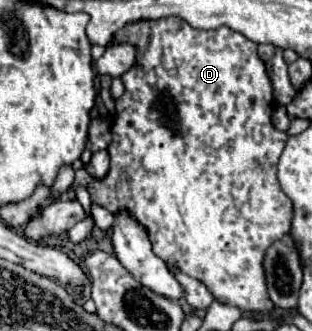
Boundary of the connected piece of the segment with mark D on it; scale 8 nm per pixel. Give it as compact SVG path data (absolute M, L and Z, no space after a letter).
M179 18L143 20L143 22L127 24L125 28L121 28L115 34L113 42L119 42L119 36L137 36L137 42L135 42L137 44L137 60L135 60L135 66L121 76L121 80L125 84L125 92L119 100L115 100L117 114L115 114L115 122L111 128L113 142L109 146L111 170L109 170L107 178L103 178L103 180L93 180L87 174L87 170L83 170L83 168L77 170L73 188L67 194L63 194L61 200L75 198L73 190L77 184L87 186L93 202L105 206L113 214L117 214L119 210L127 210L129 214L133 214L147 228L151 244L153 244L153 252L159 258L163 258L167 264L177 262L181 272L201 280L211 290L211 294L215 296L217 302L235 306L241 312L267 314L267 312L277 310L273 300L269 300L269 292L267 292L267 284L265 284L265 270L261 268L261 260L265 258L265 248L269 248L269 244L281 240L289 232L289 224L293 220L293 204L289 204L289 196L285 196L285 192L281 192L281 184L277 184L277 164L279 164L281 152L285 148L285 140L289 136L271 124L271 112L275 108L273 88L271 88L271 80L267 76L265 64L257 56L257 44L251 42L249 38L245 38L243 34L227 28L227 26L221 26L217 30L195 30Z

